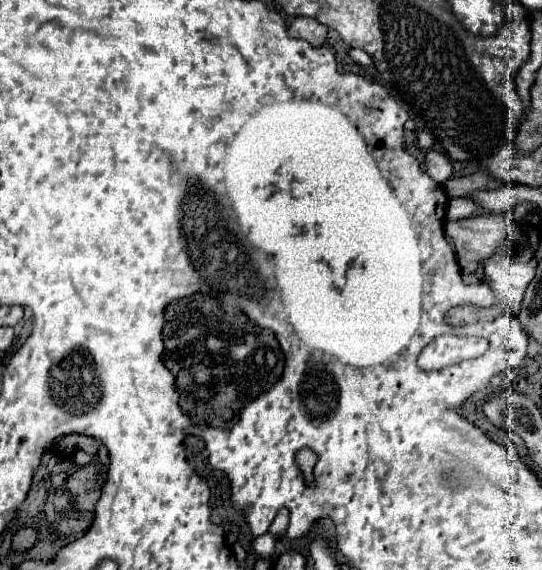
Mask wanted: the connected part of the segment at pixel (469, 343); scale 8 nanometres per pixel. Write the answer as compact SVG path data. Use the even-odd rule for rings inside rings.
M438 336L422 348L418 356L418 368L428 372L458 364L468 358L478 358L488 350L489 341L483 336Z

